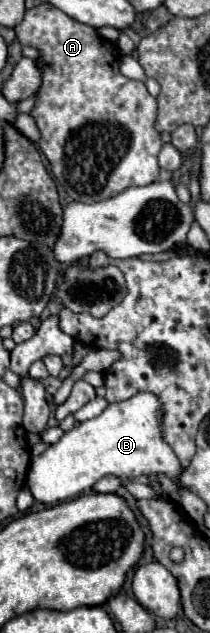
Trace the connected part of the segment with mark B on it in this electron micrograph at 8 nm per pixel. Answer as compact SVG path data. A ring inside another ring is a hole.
M140 392L140 394L132 396L130 400L108 404L108 408L100 416L80 422L78 424L80 428L74 426L72 430L64 432L64 438L60 438L60 442L48 446L46 452L32 458L32 464L28 470L28 488L34 496L34 500L44 502L44 504L66 502L70 498L76 498L80 492L88 492L106 474L136 478L136 476L150 476L150 474L162 472L162 474L170 476L172 480L176 480L176 476L180 476L182 468L180 468L180 462L176 460L176 454L172 452L172 448L168 448L168 444L164 444L164 440L160 436L158 418L160 418L160 404L158 404L156 396L152 396L148 392Z

